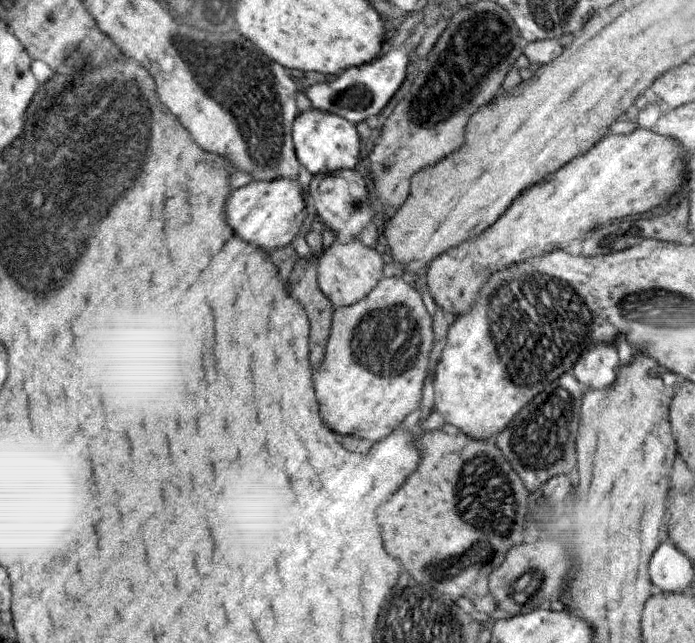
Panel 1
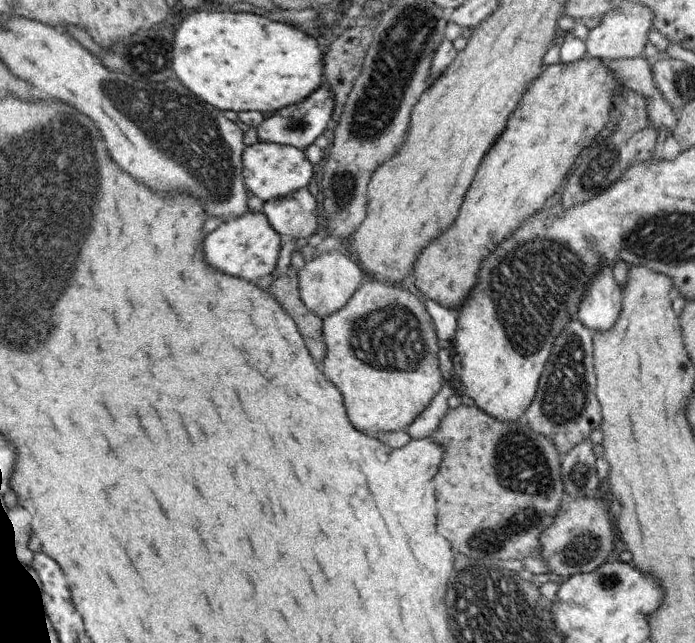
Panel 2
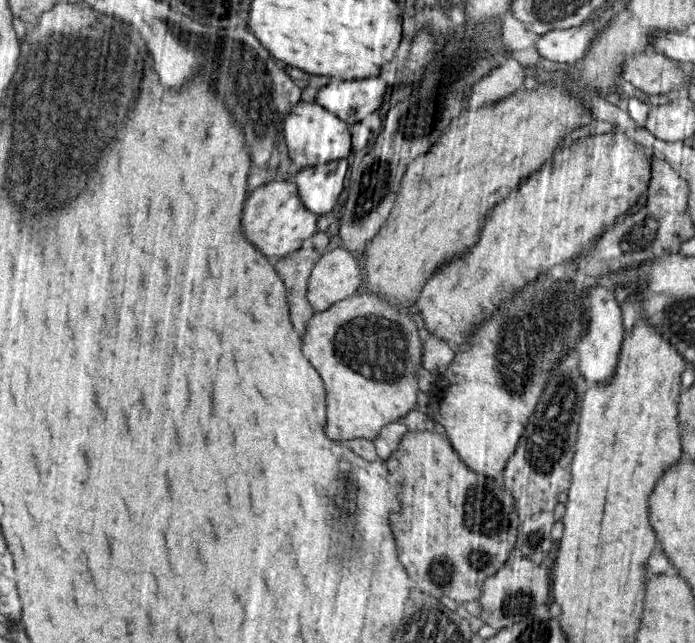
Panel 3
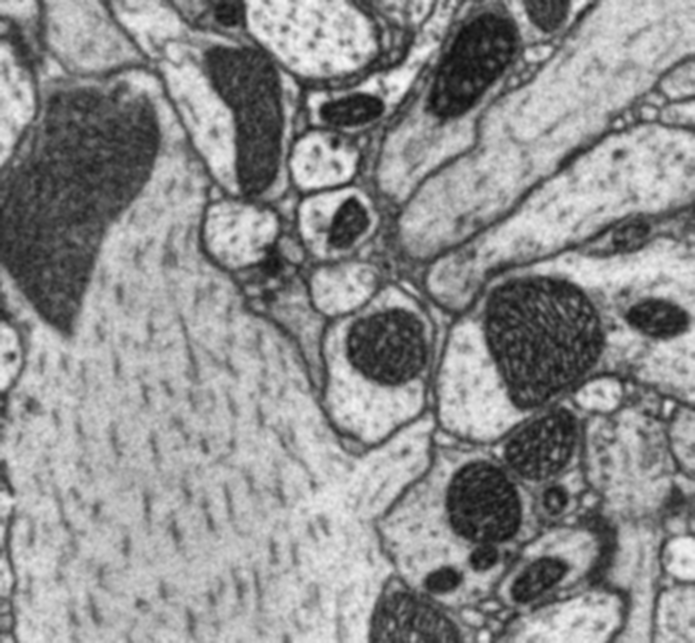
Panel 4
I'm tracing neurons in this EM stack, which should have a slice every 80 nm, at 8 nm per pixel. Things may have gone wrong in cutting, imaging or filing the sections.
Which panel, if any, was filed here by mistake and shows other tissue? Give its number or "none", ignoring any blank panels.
none

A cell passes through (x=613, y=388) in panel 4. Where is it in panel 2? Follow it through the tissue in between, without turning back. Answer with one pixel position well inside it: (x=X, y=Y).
(x=600, y=307)

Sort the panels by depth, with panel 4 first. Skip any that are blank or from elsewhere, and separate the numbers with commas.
4, 1, 2, 3

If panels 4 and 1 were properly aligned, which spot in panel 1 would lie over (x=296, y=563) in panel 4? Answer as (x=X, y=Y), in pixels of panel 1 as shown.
(x=289, y=558)

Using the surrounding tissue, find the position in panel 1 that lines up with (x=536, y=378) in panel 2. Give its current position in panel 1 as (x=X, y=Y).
(x=516, y=414)

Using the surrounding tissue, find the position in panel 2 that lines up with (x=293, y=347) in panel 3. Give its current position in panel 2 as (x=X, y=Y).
(x=305, y=360)

